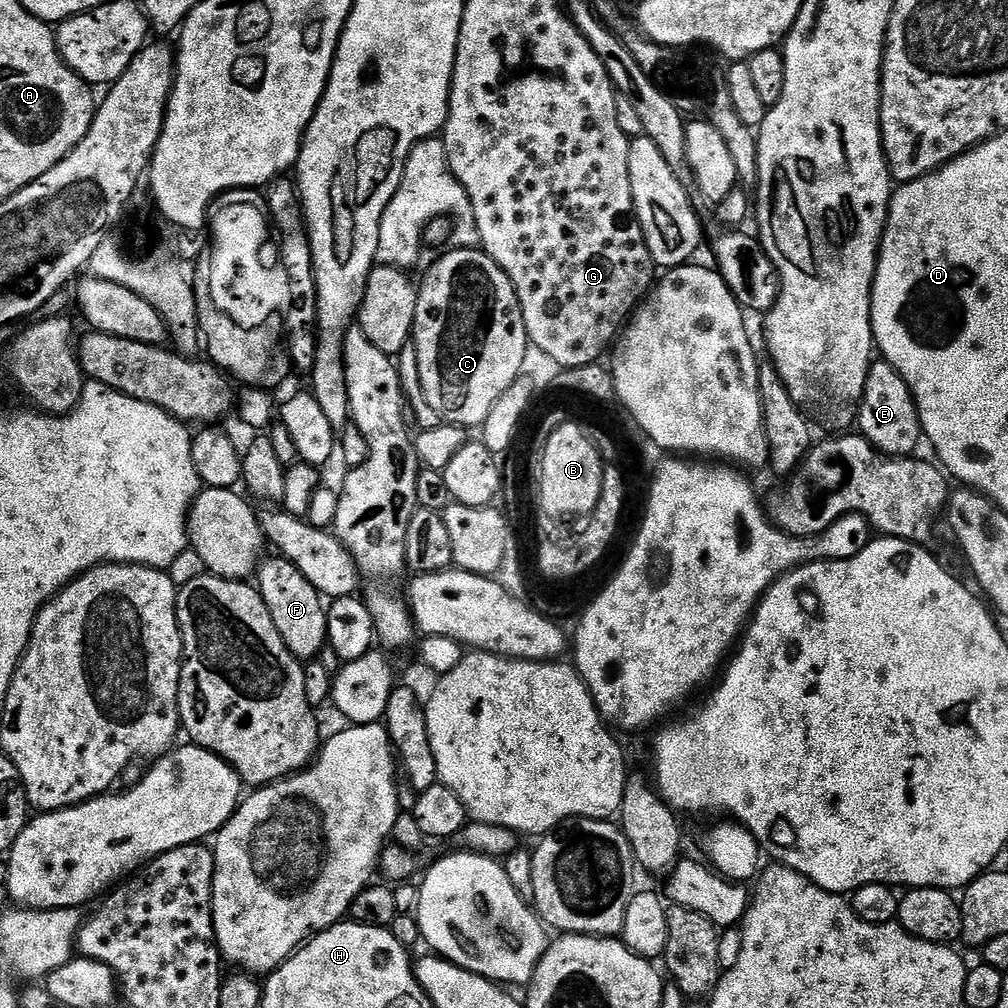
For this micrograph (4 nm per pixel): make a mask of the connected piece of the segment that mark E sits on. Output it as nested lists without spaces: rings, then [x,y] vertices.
[[[877,359],[866,374],[866,390],[860,399],[858,409],[859,435],[865,436],[876,450],[889,458],[908,458],[919,444],[922,444],[920,415],[912,392],[904,384],[904,379],[886,363]]]

